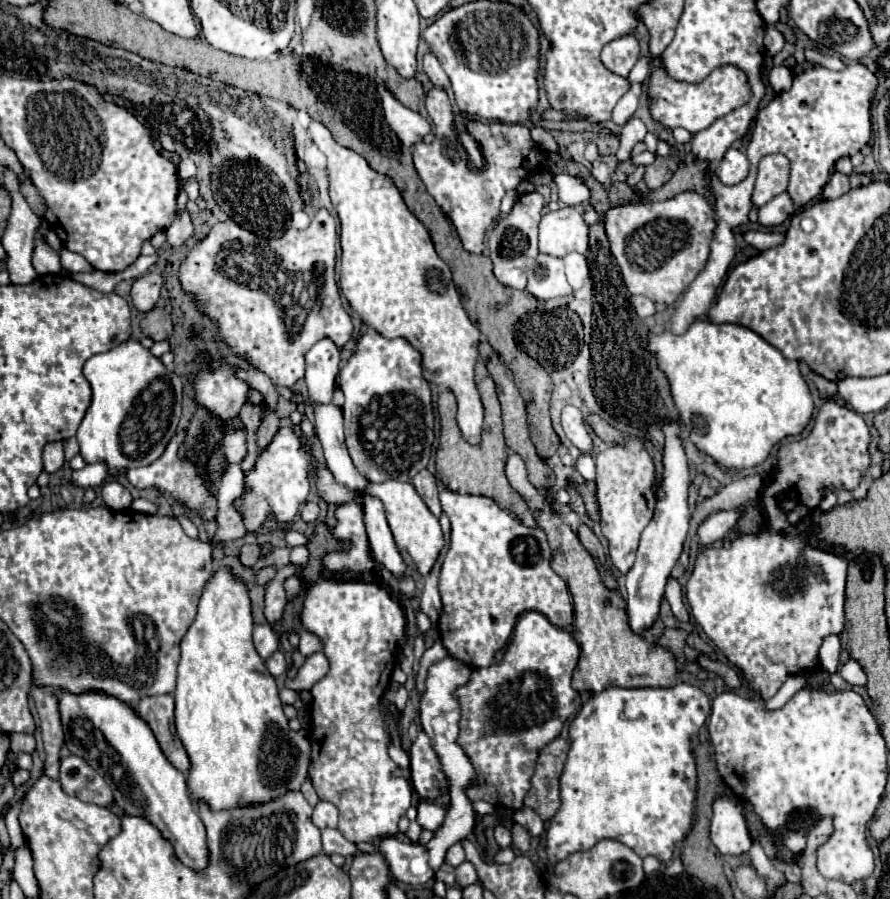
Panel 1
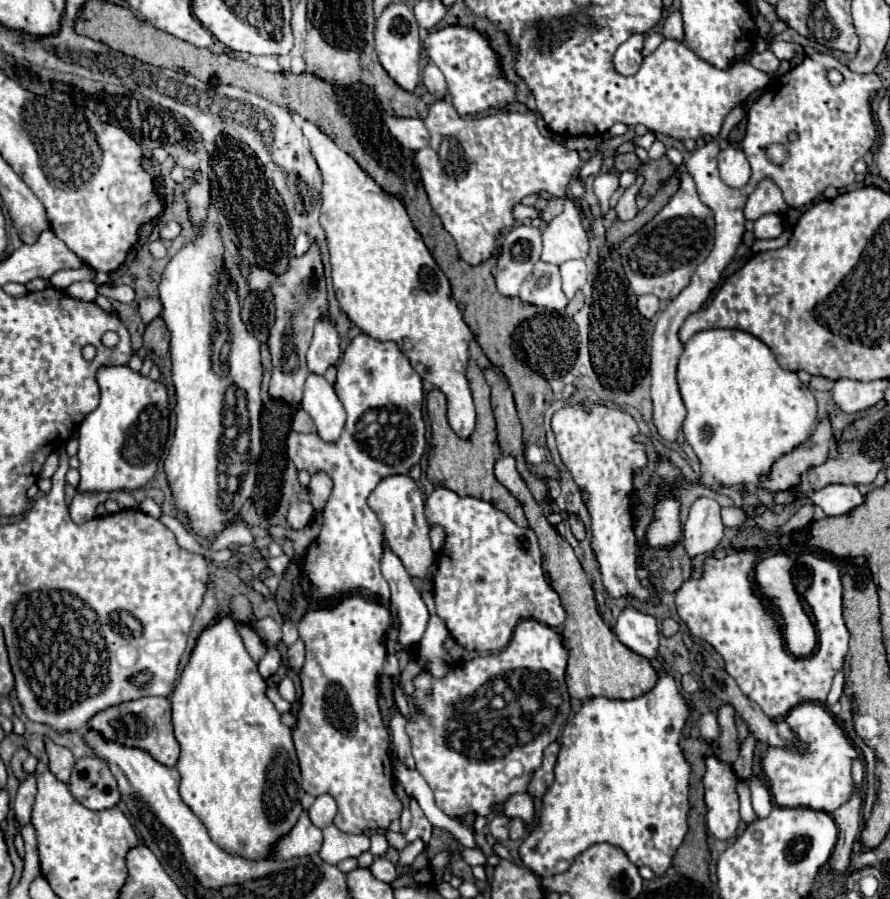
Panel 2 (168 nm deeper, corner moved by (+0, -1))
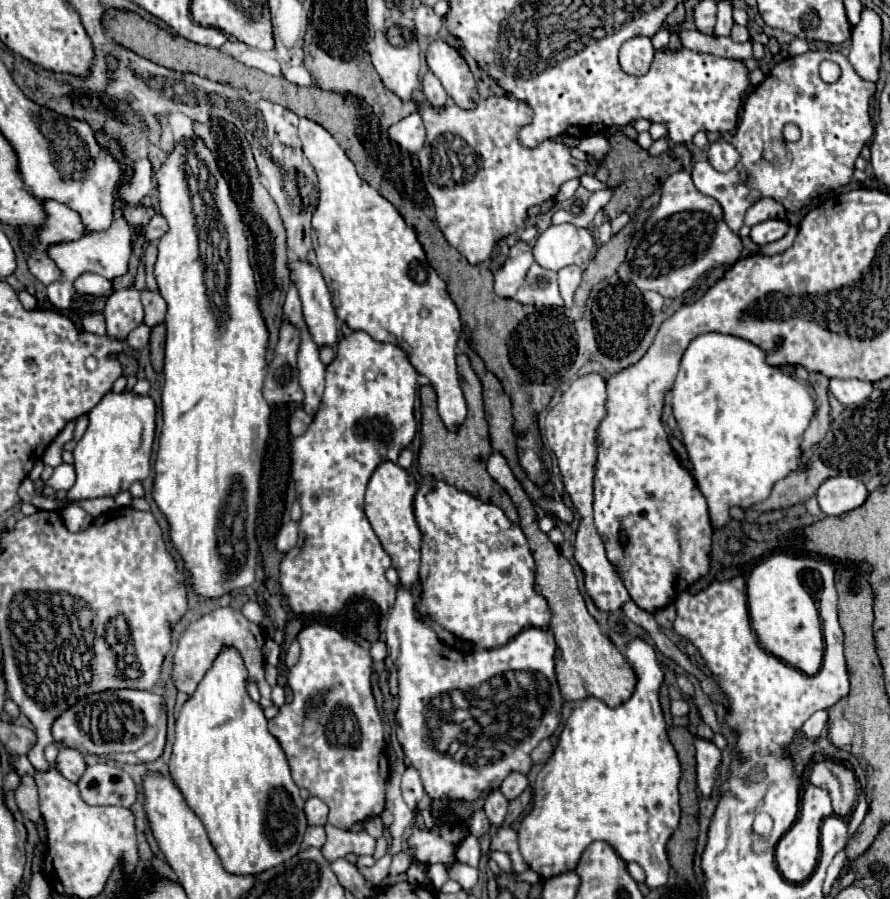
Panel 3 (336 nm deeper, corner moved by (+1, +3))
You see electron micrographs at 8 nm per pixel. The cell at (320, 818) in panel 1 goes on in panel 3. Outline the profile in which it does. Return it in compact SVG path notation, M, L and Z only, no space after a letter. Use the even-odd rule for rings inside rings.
M310 797L306 801L306 817L308 817L308 825L326 825L328 821L328 805L324 805L324 801L320 801L318 797Z

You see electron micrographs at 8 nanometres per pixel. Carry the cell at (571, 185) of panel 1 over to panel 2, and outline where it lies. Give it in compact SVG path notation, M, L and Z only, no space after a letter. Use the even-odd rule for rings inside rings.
M441 99L429 107L423 123L431 135L429 145L415 153L423 187L429 195L433 211L439 215L447 233L455 239L461 259L469 265L479 265L491 257L501 231L515 225L513 207L519 205L523 197L539 195L543 191L551 193L553 197L565 197L569 179L573 177L577 167L581 167L577 151L569 151L565 145L559 145L551 137L543 137L539 133L537 115L531 109L527 109L527 113L497 111L479 119L461 119L455 107L447 99Z

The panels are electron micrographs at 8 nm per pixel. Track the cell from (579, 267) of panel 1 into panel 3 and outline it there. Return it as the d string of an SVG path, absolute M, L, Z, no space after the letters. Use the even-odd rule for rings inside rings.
M568 265L564 269L558 271L558 285L560 285L560 295L564 299L564 305L570 307L572 305L572 297L574 297L574 291L576 287L580 285L580 279L582 279L582 273L584 269L578 267L578 265Z

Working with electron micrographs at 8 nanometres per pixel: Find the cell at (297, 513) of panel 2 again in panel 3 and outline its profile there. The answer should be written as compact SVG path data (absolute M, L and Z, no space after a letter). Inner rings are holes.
M288 521L282 529L280 529L280 533L278 533L278 537L276 537L276 549L278 551L282 551L282 553L286 553L286 551L290 551L294 545L296 545L296 541L298 541L298 521Z

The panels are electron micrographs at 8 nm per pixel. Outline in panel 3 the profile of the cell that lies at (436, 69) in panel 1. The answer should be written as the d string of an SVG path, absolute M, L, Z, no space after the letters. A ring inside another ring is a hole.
M428 71L428 73L424 75L424 79L422 79L422 91L424 91L426 99L428 99L434 107L444 107L448 95L446 95L440 79L438 79L432 71Z

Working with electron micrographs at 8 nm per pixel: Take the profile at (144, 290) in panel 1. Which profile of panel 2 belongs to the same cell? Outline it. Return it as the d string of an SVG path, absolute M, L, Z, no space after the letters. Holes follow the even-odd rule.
M149 297L149 299L143 299L139 303L139 313L141 313L141 319L143 319L145 325L151 323L153 319L157 319L161 315L161 309L163 309L163 305L161 305L159 299L151 299Z

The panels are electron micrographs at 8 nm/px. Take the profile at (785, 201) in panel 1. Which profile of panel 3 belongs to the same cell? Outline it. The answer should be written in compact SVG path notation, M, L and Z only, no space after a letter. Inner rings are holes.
M768 219L768 221L762 221L758 225L752 227L750 231L750 237L754 243L758 245L764 245L764 243L770 243L770 241L778 241L780 237L784 237L788 231L788 223L786 221L780 221L780 219Z

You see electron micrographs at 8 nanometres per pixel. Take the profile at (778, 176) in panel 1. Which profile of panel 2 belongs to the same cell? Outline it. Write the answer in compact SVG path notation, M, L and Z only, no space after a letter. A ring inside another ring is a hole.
M761 181L761 185L755 189L755 193L747 199L745 205L745 217L749 221L755 221L769 213L783 215L785 211L787 211L787 203L781 191L777 189L777 185L773 185L771 181Z

